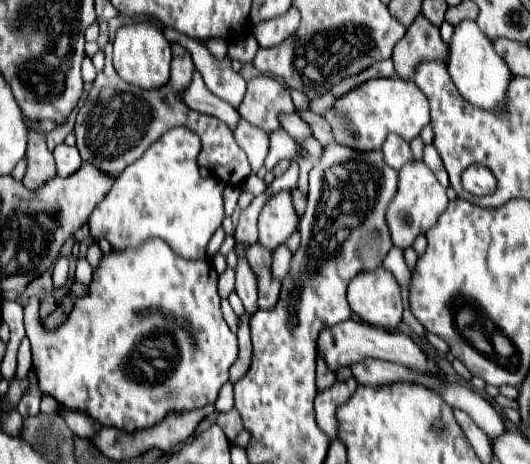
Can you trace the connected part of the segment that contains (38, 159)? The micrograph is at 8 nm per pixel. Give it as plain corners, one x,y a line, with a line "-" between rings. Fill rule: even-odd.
54,120
40,122
40,130
30,130
30,144
28,144
28,170
24,176
24,184
28,188
36,188
38,184
46,182
46,178
56,174
52,152
48,152
44,142
44,132
50,132
56,128

